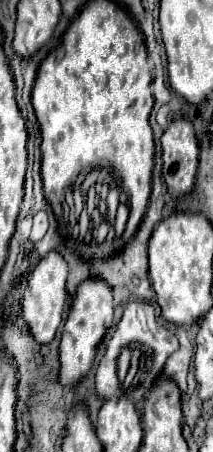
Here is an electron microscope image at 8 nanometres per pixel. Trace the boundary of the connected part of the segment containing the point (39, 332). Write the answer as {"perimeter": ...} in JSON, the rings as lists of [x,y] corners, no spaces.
{"perimeter":[[[50,251],[44,259],[40,259],[40,263],[36,265],[36,269],[30,275],[28,287],[24,289],[24,301],[22,301],[22,311],[24,311],[24,319],[30,327],[30,333],[34,335],[36,343],[46,345],[54,339],[56,329],[62,321],[62,313],[64,313],[64,305],[66,305],[66,275],[68,275],[68,265],[64,261],[64,257],[58,251]]]}

